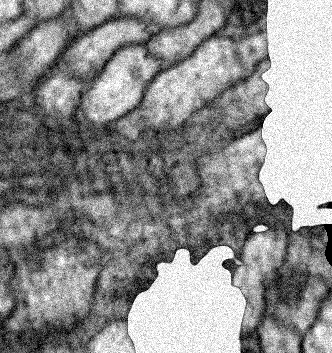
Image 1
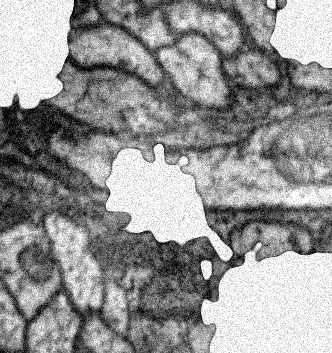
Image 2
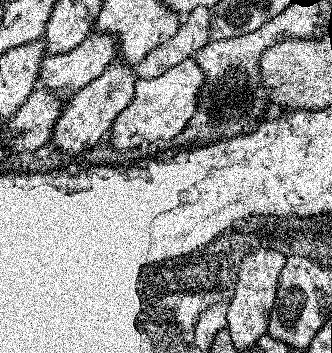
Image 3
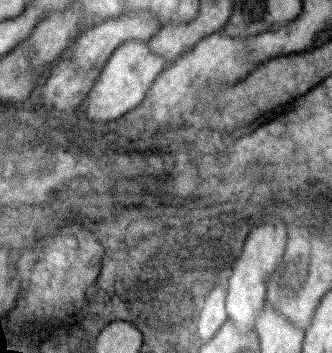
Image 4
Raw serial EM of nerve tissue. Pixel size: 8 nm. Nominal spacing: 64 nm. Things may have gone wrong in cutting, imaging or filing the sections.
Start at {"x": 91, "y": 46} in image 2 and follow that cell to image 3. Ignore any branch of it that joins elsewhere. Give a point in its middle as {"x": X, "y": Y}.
{"x": 163, "y": 105}

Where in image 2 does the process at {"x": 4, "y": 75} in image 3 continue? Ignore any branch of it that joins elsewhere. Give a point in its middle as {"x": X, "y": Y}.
{"x": 261, "y": 21}

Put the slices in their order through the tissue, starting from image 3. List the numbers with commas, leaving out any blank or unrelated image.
3, 1, 4, 2

